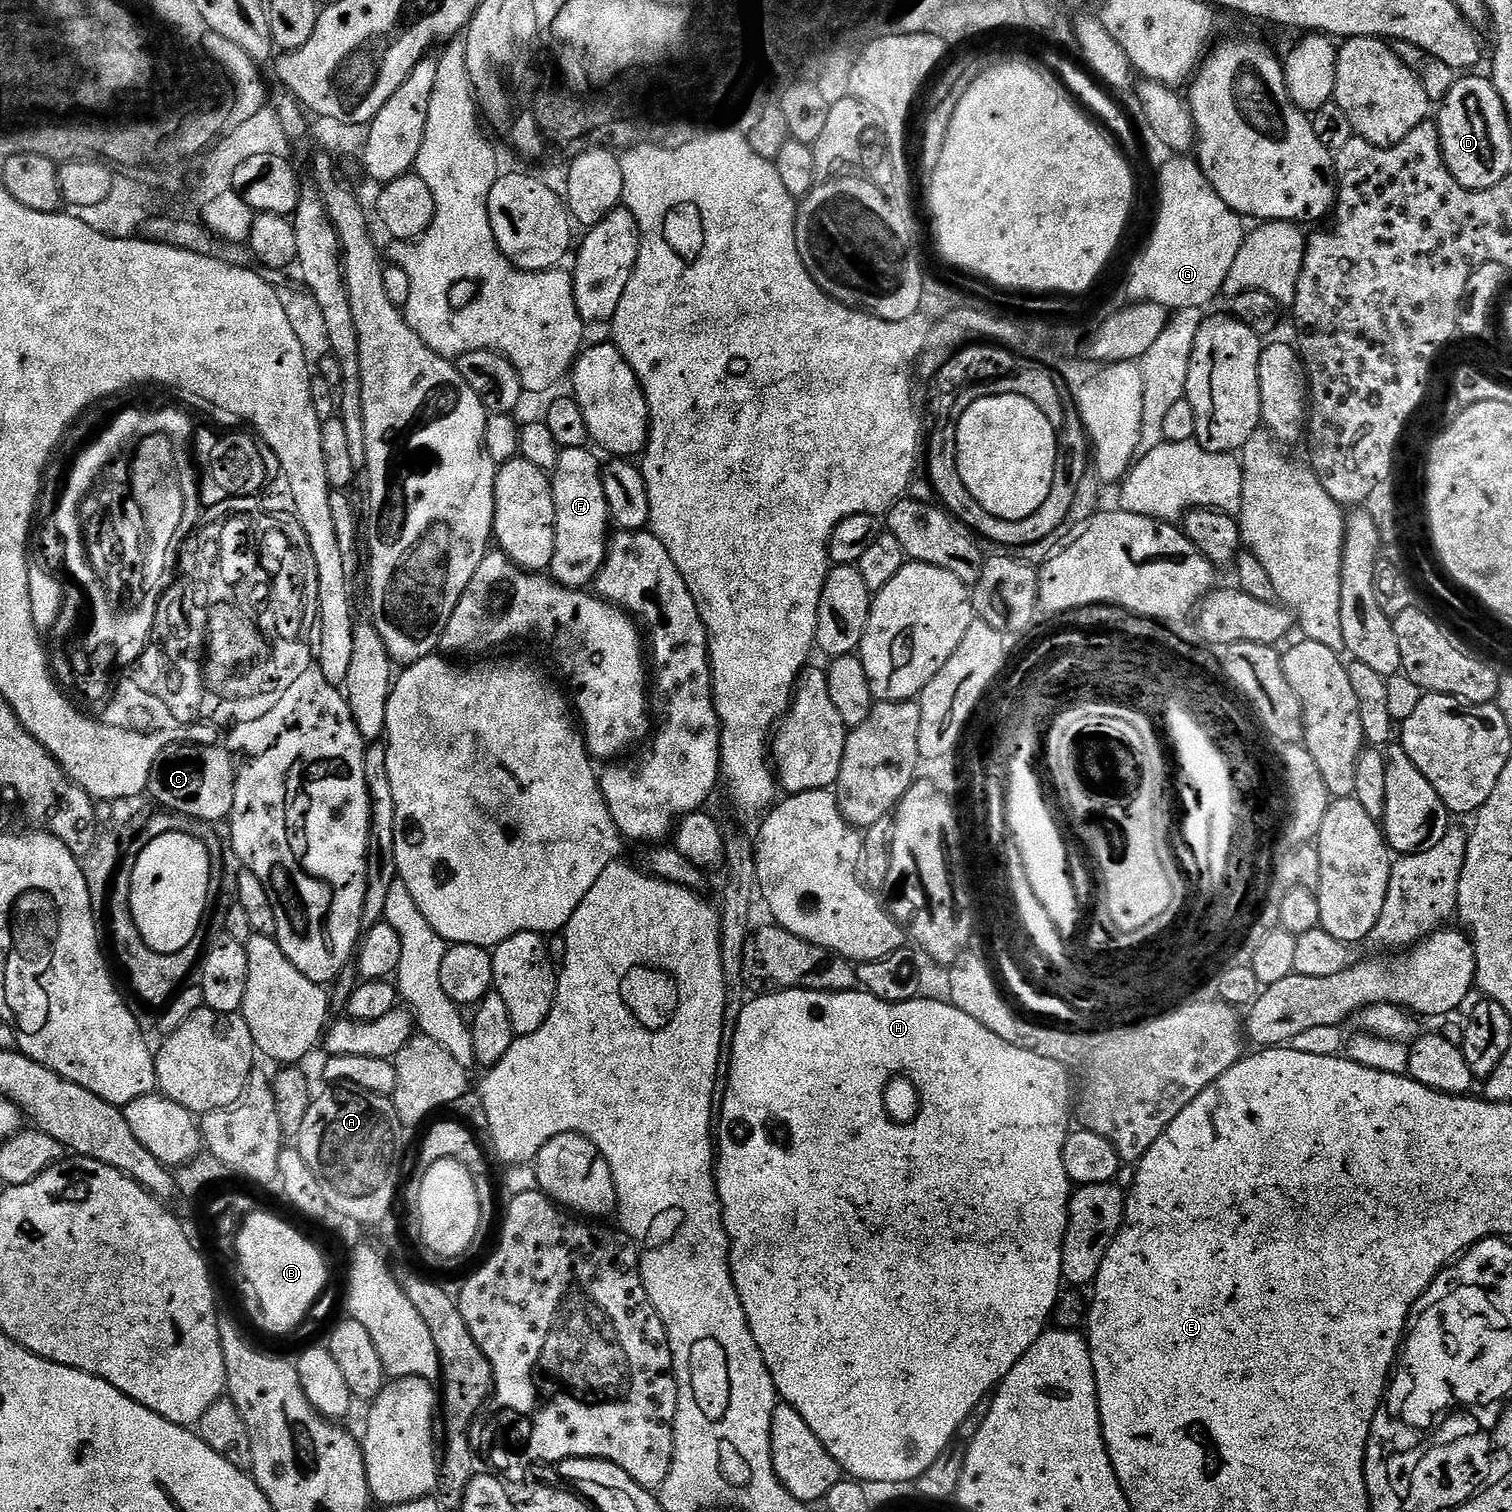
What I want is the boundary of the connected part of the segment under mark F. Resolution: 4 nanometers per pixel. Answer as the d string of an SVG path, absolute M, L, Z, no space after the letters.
M587 447L565 448L561 451L555 470L550 474L554 510L556 511L556 537L554 538L554 558L550 569L551 579L564 588L587 589L595 581L600 567L608 553L610 539L610 517L606 506L606 490L602 490L601 461L596 461L597 453L588 452Z

